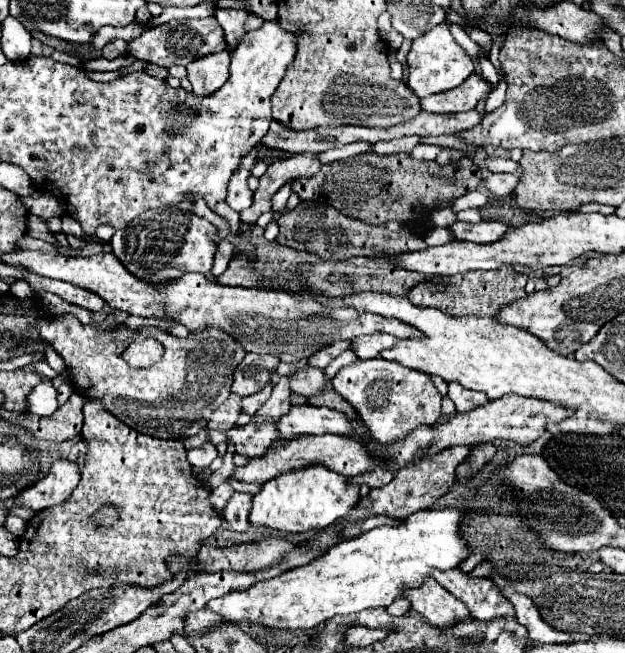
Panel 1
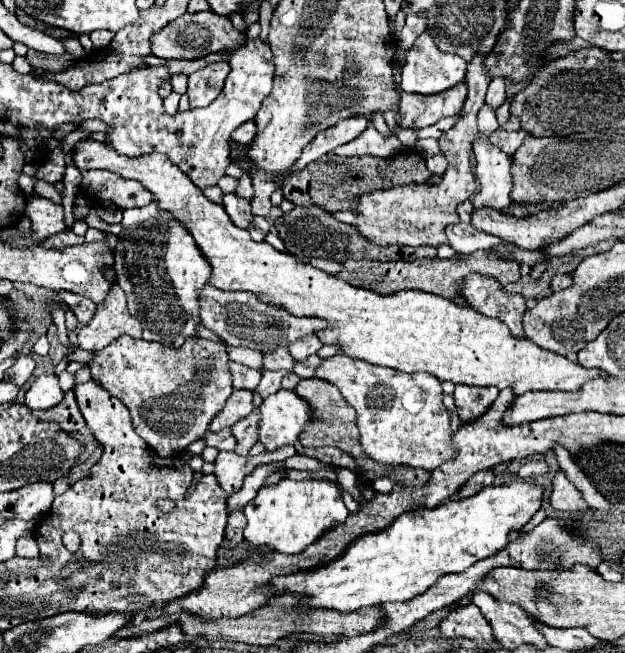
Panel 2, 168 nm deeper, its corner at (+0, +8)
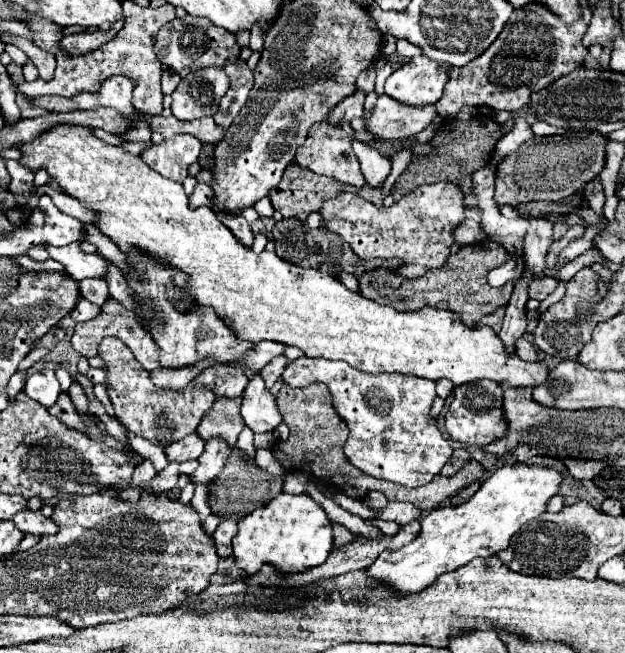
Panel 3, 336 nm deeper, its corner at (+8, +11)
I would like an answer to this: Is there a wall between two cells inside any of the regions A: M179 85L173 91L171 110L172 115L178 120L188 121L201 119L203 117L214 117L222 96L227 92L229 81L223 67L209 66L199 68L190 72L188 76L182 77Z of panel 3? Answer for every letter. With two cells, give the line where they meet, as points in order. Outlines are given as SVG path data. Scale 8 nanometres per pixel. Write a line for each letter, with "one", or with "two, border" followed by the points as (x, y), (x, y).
A: one

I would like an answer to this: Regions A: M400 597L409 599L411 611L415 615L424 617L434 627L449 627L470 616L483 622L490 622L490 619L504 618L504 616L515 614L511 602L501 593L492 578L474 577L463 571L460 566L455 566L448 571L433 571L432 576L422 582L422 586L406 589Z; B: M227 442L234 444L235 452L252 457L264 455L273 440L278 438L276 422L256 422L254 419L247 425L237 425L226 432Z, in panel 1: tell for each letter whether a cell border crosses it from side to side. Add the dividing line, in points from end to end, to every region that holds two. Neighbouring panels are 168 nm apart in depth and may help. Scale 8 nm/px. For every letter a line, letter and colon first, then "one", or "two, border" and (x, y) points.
A: two, border (432, 575), (465, 605), (470, 615)
B: one

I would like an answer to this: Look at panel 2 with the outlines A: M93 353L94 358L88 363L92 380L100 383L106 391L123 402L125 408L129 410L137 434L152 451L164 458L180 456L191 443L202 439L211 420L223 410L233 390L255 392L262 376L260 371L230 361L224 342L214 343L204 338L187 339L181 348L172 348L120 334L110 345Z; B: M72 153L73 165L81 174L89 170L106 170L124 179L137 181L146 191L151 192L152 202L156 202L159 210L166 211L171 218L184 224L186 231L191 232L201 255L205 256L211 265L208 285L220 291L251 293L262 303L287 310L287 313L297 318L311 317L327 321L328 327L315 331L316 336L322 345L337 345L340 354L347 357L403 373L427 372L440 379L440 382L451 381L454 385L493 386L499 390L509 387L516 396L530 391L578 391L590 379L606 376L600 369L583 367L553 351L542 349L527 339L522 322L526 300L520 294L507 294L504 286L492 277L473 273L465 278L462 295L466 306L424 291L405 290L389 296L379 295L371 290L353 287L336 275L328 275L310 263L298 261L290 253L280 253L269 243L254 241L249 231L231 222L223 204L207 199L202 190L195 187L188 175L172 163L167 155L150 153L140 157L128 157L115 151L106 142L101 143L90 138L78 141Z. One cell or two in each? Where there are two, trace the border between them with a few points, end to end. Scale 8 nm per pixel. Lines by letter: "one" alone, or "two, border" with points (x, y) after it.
A: two, border (230, 361), (228, 363), (228, 372), (234, 389)
B: two, border (466, 306), (472, 306), (486, 316), (498, 318), (512, 335), (525, 338)

